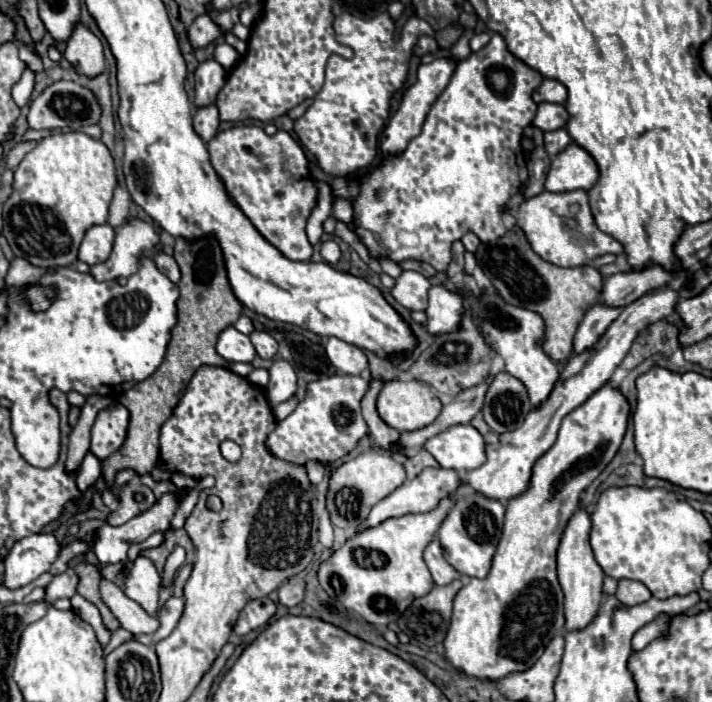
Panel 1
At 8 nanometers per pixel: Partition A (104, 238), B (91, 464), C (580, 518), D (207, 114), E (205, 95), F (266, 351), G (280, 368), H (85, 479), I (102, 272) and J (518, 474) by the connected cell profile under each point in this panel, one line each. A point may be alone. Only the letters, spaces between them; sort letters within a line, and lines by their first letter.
A
B H
C
D
E
F
G
I
J

